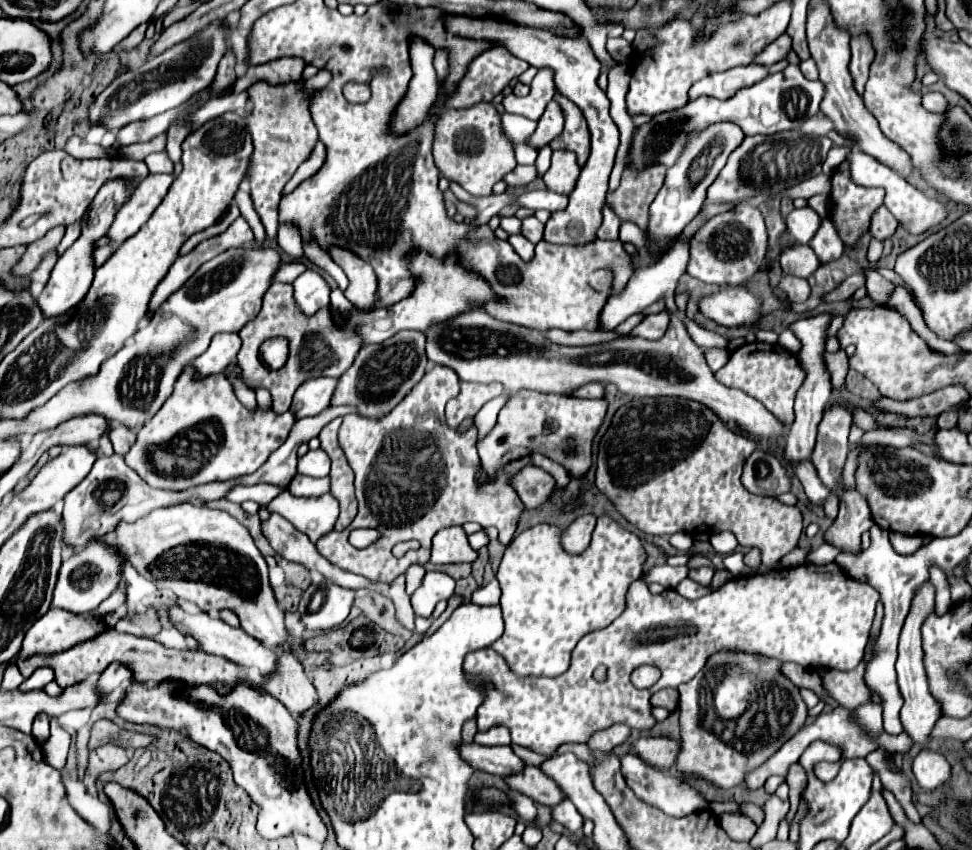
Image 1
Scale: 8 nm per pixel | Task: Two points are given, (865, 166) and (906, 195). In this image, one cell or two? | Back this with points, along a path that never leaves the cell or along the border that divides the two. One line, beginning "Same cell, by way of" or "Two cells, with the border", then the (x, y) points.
Same cell, by way of (887, 182)

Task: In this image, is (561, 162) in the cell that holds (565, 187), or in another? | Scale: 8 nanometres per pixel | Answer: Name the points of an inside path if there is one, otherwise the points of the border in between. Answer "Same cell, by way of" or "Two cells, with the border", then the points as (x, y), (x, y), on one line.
Same cell, by way of (562, 175)

